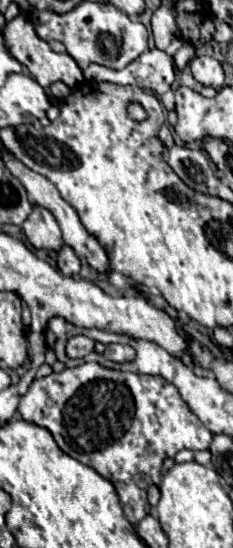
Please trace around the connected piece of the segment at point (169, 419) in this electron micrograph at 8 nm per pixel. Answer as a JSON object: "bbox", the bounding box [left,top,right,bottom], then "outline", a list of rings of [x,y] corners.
{"bbox":[18,362,212,528],"outline":[[[96,362],[82,364],[76,368],[66,368],[58,374],[52,372],[46,378],[34,380],[28,392],[22,396],[18,412],[24,420],[50,430],[56,444],[68,456],[94,468],[100,476],[110,480],[118,492],[124,514],[134,528],[150,512],[146,490],[152,484],[160,484],[162,480],[160,470],[164,458],[174,458],[180,450],[208,450],[212,440],[212,434],[184,404],[176,386],[168,384],[160,376],[142,376],[132,372],[108,370]]]}

